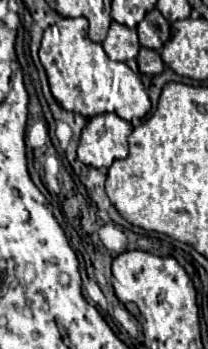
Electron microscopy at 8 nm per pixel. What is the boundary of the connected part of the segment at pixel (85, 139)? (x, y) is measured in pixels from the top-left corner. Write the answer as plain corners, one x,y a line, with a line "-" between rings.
101,114
83,128
77,156
83,164
93,168
109,168
113,160
127,156
127,136
133,126
117,114

